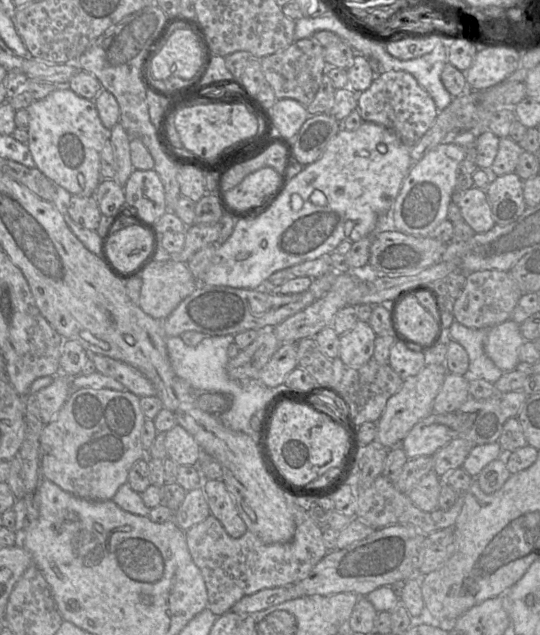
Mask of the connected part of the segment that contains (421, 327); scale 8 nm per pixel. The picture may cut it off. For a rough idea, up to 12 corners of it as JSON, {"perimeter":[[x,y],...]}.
{"perimeter":[[415,296],[394,309],[403,338],[430,342],[434,316]]}

